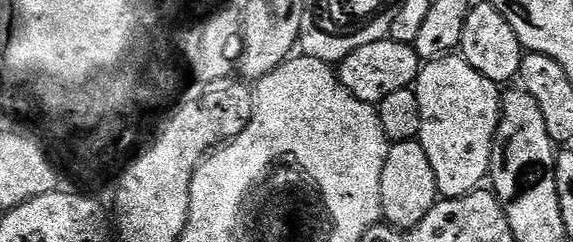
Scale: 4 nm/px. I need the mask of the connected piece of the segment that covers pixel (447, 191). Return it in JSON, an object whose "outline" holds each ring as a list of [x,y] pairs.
{"outline":[[[461,55],[426,62],[415,80],[417,107],[421,107],[418,143],[429,155],[440,198],[463,197],[480,188],[491,172],[493,139],[501,119],[503,98],[496,82],[485,79]]]}

